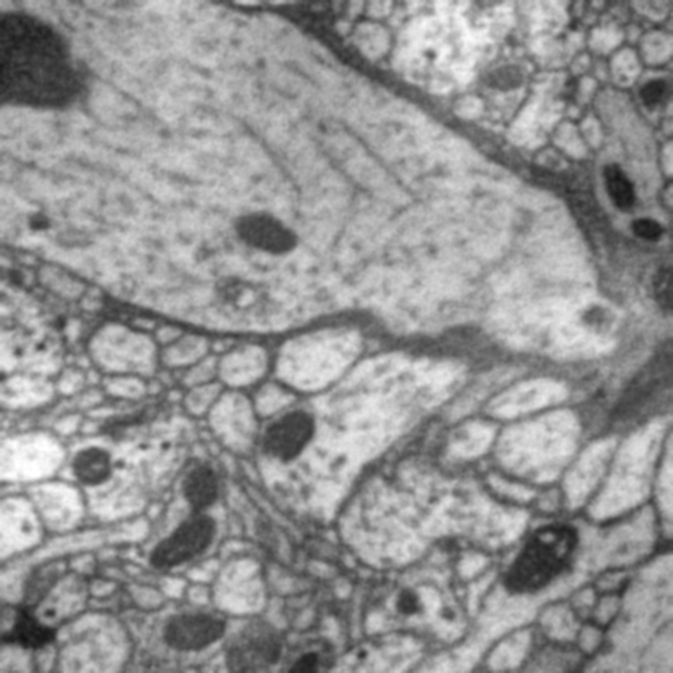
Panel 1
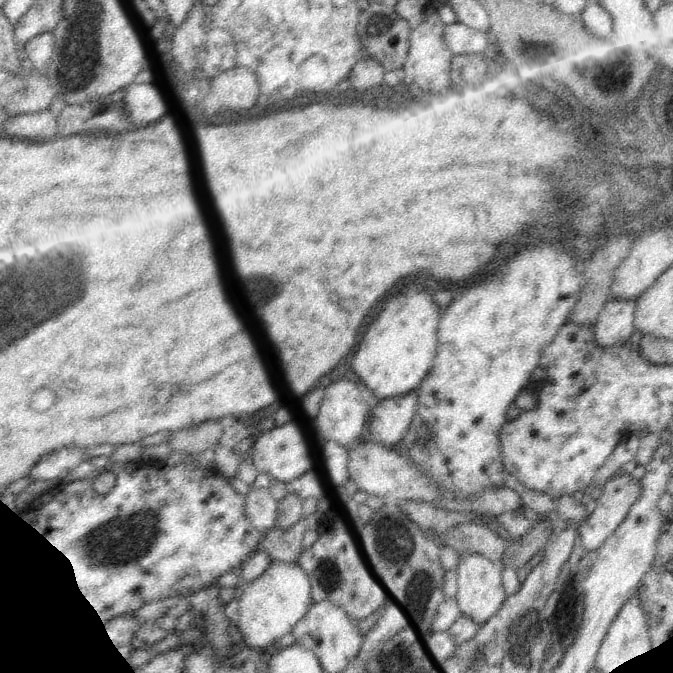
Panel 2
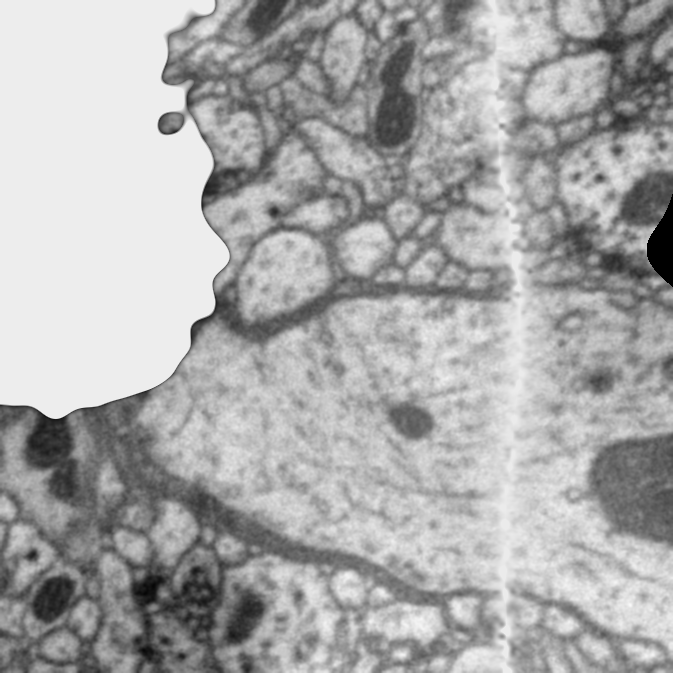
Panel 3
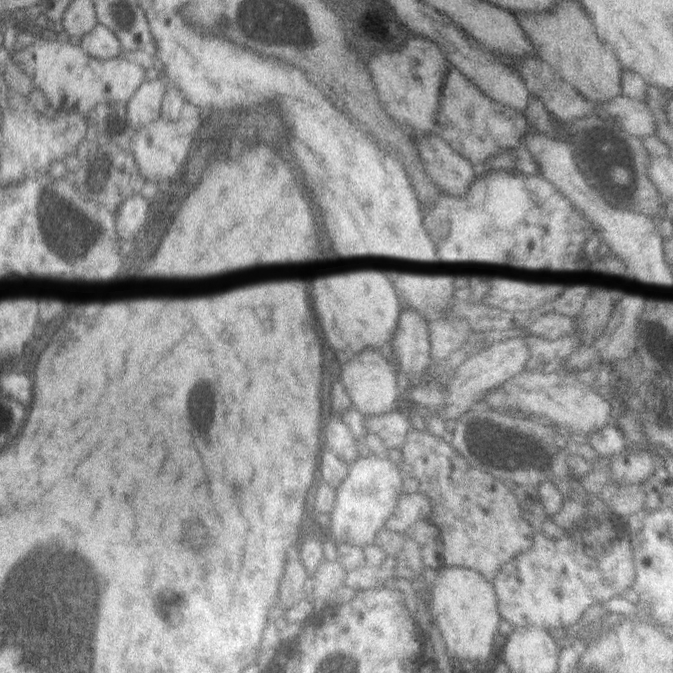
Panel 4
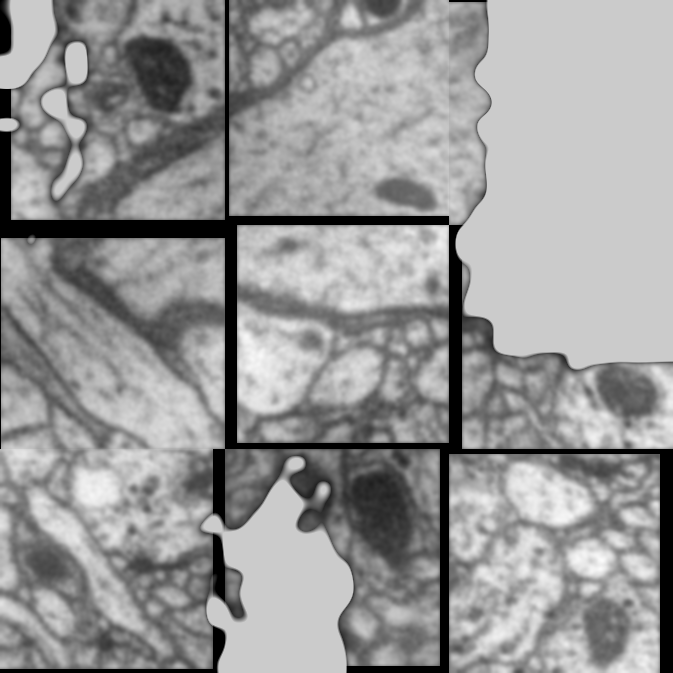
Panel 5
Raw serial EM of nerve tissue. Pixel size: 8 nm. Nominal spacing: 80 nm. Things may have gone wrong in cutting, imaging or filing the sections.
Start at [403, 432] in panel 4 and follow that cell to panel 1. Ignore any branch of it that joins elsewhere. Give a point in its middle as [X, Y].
[196, 401]

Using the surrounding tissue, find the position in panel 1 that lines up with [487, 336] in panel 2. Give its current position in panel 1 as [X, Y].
[386, 391]

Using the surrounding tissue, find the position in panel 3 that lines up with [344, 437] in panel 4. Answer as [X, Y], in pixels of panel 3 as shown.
[416, 267]

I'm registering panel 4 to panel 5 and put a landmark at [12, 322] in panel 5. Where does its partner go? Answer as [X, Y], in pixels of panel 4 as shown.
[323, 78]

